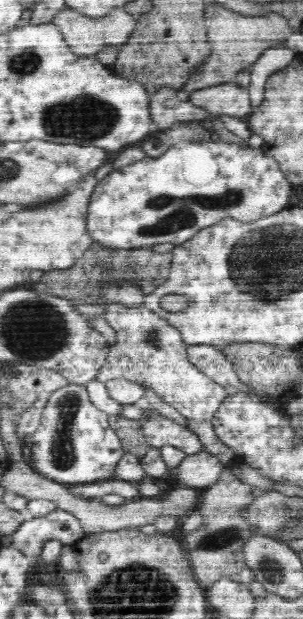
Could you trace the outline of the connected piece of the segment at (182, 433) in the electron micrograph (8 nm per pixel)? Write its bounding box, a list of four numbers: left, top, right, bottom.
[138,408,205,456]

